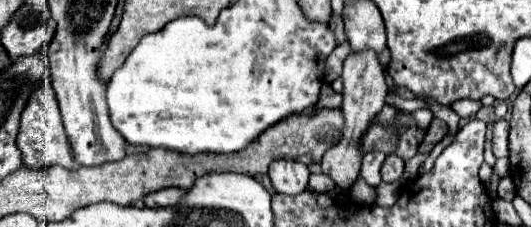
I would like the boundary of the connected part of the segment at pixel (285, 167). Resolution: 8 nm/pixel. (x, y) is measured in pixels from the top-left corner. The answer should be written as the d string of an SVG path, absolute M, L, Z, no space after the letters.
M277 159L269 167L269 177L273 183L273 189L277 193L285 195L297 195L307 189L309 183L309 169L307 165L299 161L287 161L287 159Z

